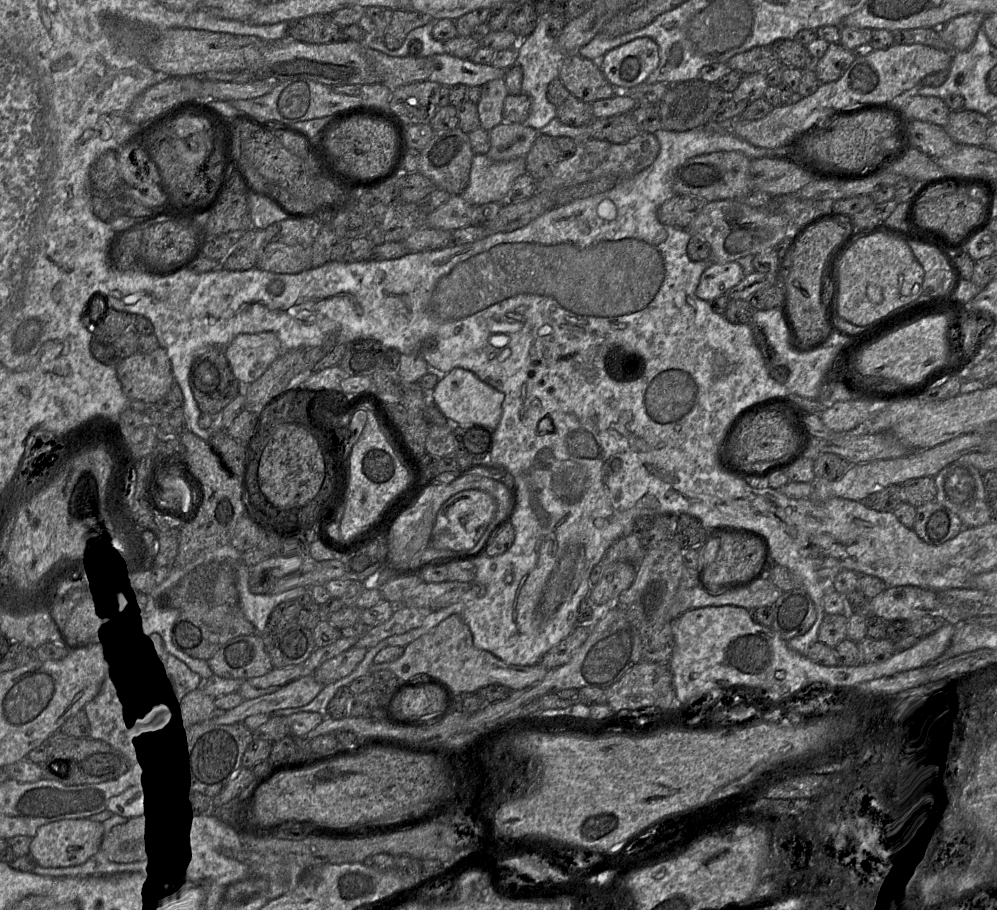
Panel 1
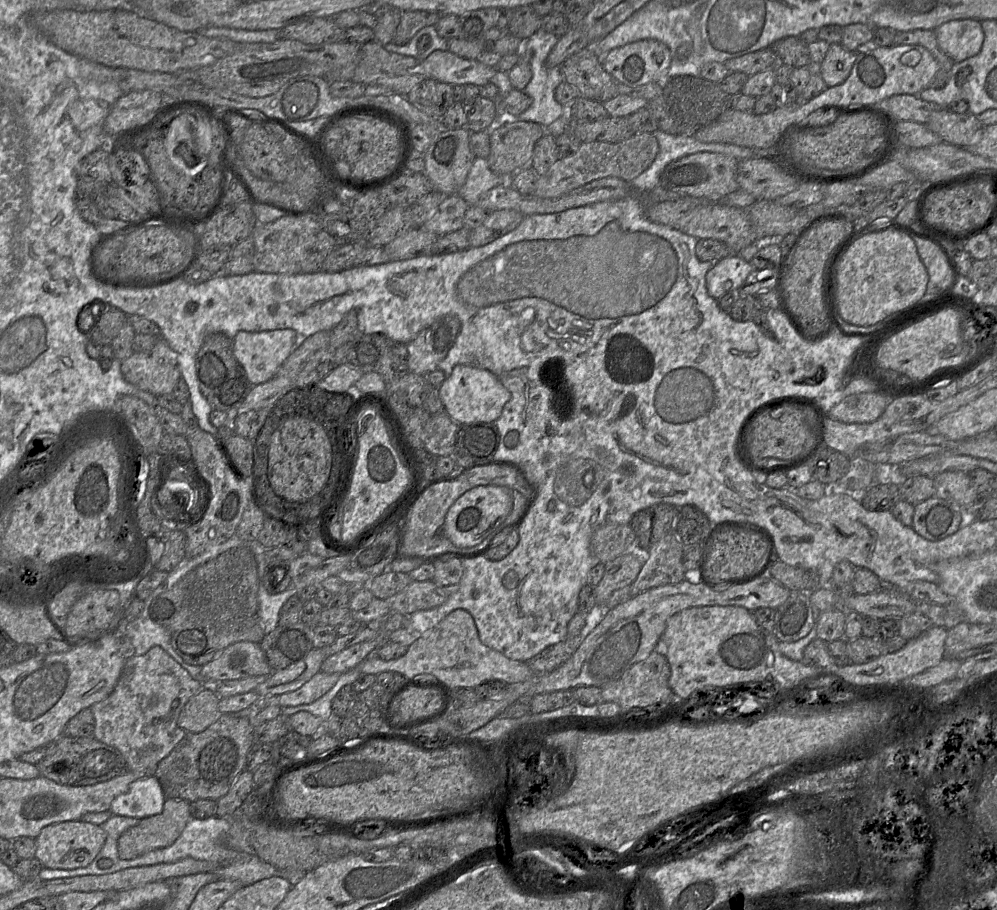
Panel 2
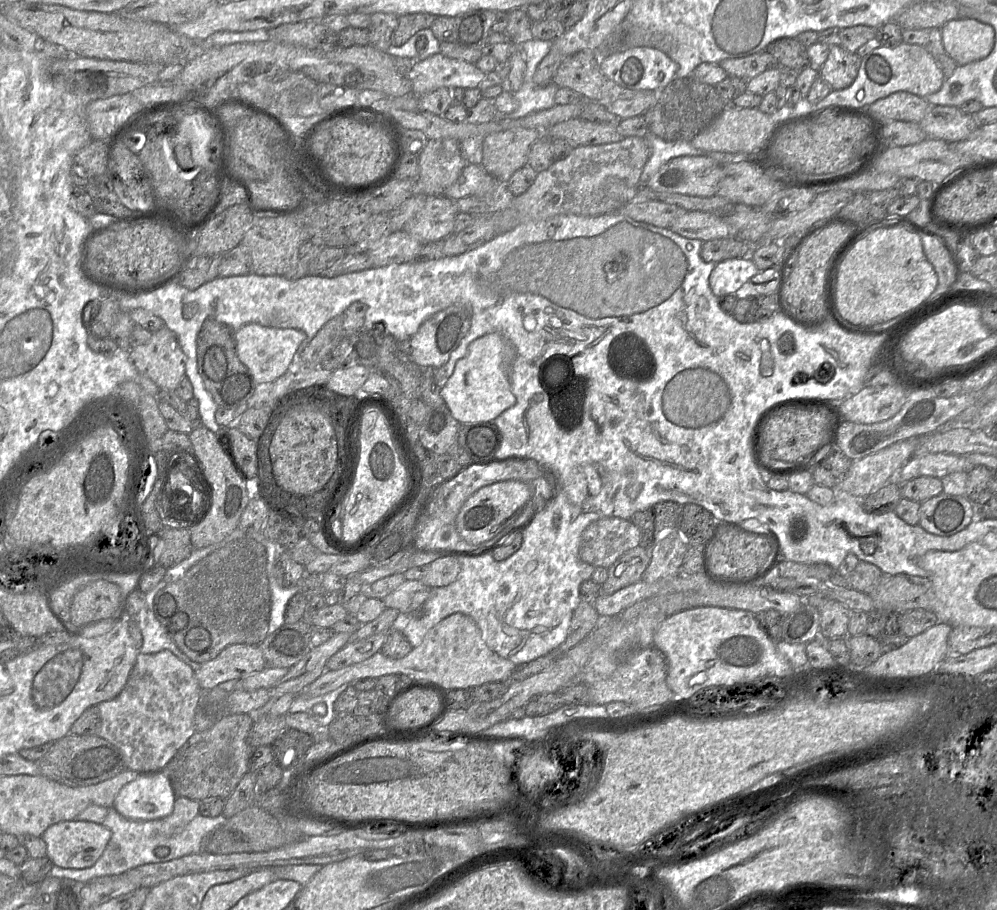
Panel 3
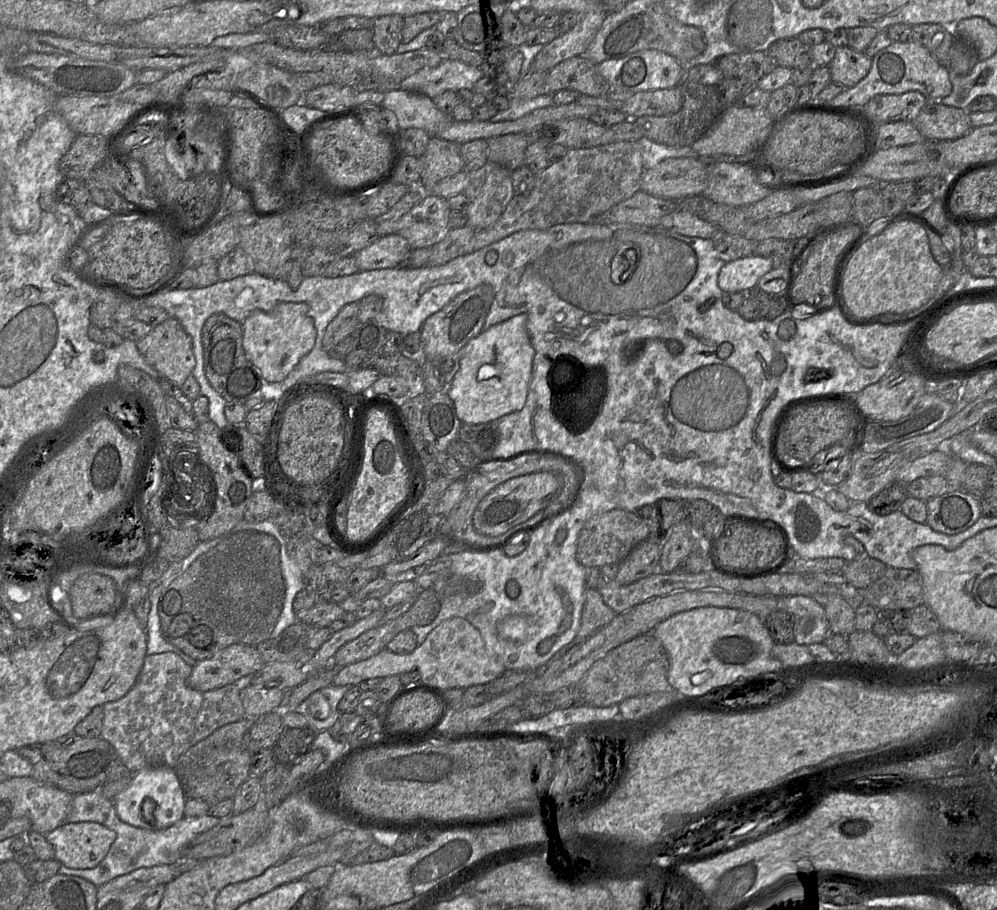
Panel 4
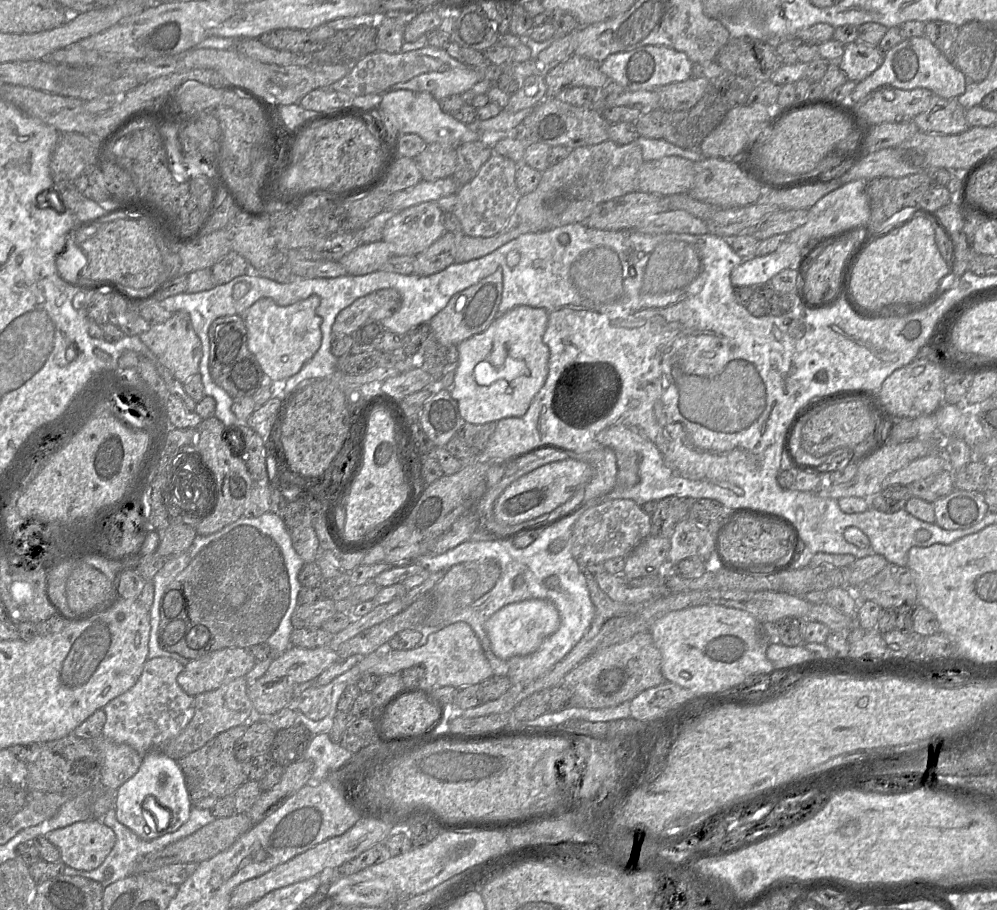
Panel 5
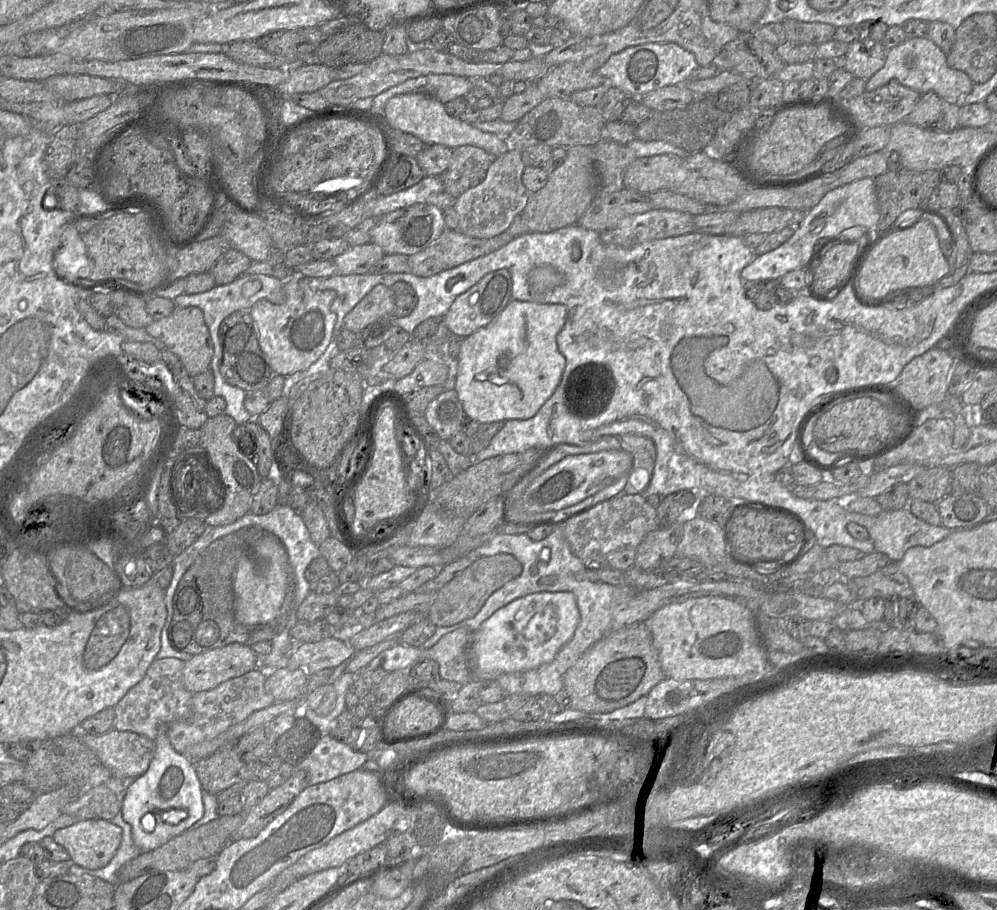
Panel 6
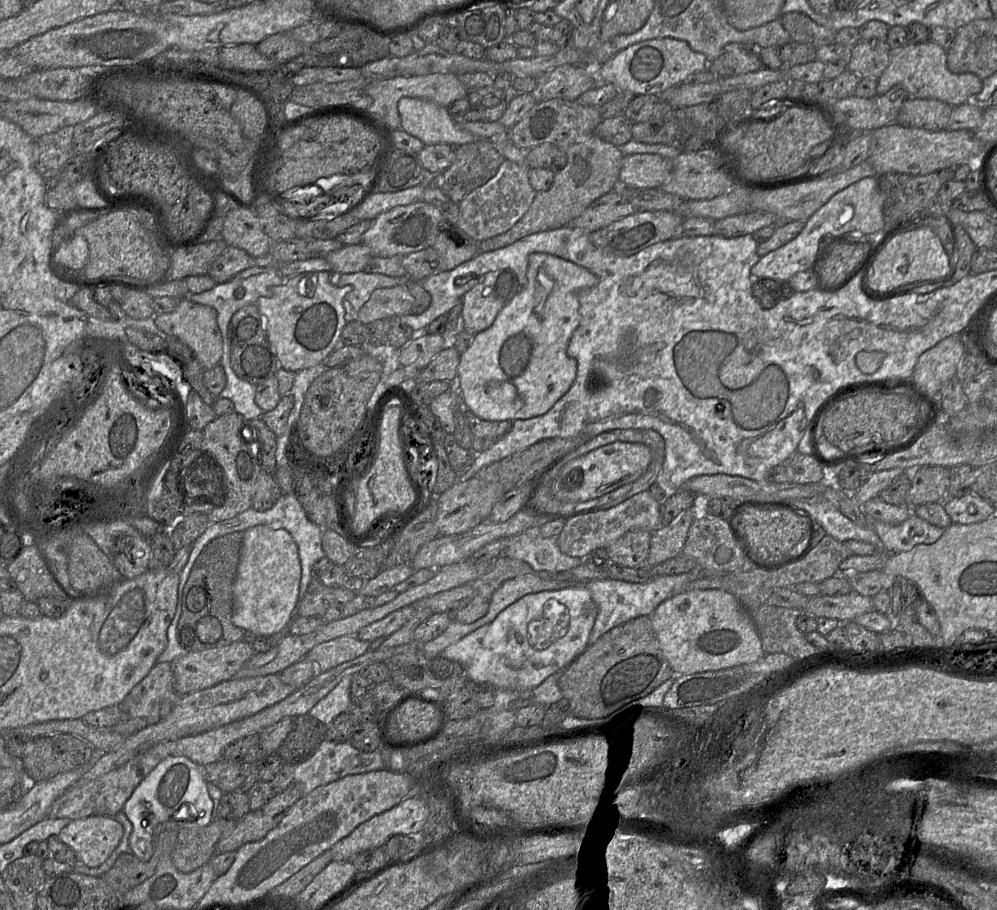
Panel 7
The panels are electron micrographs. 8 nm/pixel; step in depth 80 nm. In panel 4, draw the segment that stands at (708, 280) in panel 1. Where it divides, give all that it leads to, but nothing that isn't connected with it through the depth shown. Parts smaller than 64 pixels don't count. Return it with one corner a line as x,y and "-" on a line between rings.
752,254
725,263
718,275
718,285
725,293
751,291
759,279
773,268
771,258

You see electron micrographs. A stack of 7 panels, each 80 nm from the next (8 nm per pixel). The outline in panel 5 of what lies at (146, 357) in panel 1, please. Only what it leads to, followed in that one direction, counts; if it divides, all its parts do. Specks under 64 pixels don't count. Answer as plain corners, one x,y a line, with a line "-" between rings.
178,311
167,321
151,326
139,338
154,354
158,363
167,368
179,382
184,383
188,378
199,373
202,344
186,311

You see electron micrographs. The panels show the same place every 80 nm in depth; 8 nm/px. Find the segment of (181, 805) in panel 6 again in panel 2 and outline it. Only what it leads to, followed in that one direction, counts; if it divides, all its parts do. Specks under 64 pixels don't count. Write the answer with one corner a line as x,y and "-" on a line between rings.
141,776
111,803
111,815
146,818
162,812
166,797
159,780
153,776

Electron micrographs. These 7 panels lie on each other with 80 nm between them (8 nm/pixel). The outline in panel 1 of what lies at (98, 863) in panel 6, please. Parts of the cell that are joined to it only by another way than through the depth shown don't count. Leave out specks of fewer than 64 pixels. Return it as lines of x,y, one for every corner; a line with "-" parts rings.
89,818
65,819
40,826
31,840
29,854
37,865
46,868
76,866
95,855
101,846
104,827

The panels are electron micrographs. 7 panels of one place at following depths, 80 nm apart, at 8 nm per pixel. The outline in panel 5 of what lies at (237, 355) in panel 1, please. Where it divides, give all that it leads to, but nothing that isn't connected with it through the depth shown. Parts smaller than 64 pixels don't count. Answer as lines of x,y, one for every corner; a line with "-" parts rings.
317,296
288,306
261,298
240,314
247,330
247,347
272,382
298,373
319,349
322,341
321,318
316,313
319,304

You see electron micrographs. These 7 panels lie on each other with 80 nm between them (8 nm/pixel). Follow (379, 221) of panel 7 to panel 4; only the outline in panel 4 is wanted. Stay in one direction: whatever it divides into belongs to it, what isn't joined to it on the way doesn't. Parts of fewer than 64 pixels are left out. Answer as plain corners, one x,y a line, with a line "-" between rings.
424,194
397,222
396,233
406,239
411,249
432,247
449,232
450,212
447,199

